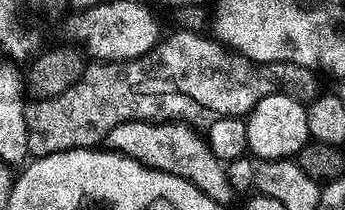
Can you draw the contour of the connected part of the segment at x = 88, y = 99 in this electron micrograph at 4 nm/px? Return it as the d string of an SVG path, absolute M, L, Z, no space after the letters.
M179 29L173 32L173 35L165 34L156 46L137 59L125 59L119 63L89 62L80 79L65 92L39 102L29 102L26 107L29 152L39 157L59 151L75 151L77 147L92 149L105 142L108 131L114 129L114 125L135 119L207 125L222 117L247 116L264 95L283 93L301 101L311 101L321 94L317 72L308 67L274 63L267 69L261 69L245 55L225 47L207 34Z

